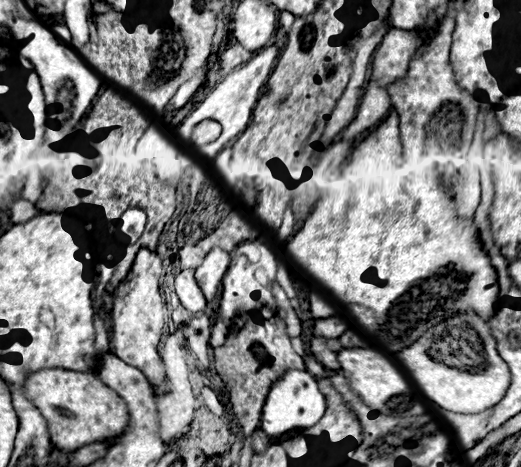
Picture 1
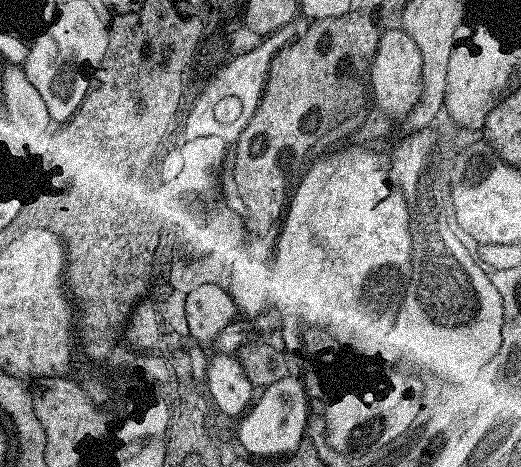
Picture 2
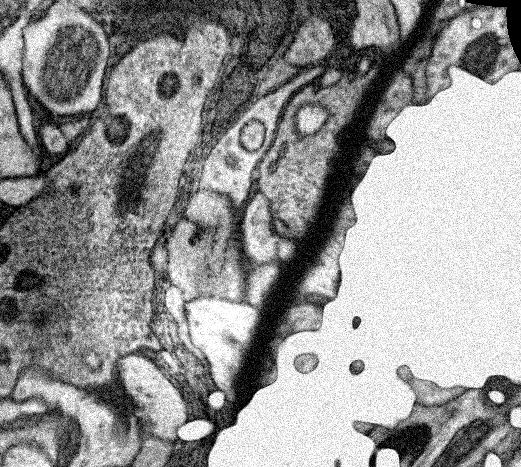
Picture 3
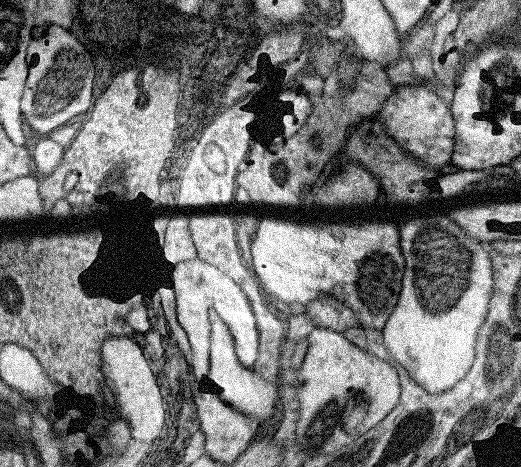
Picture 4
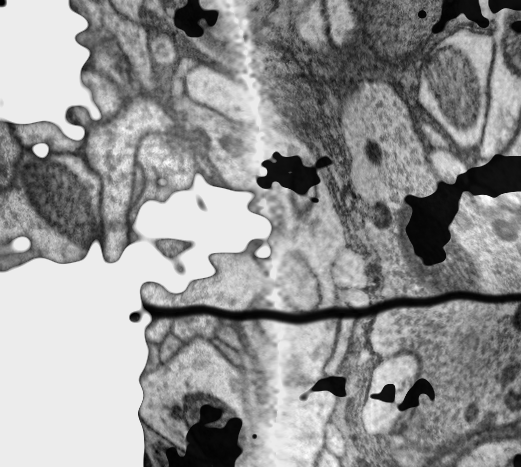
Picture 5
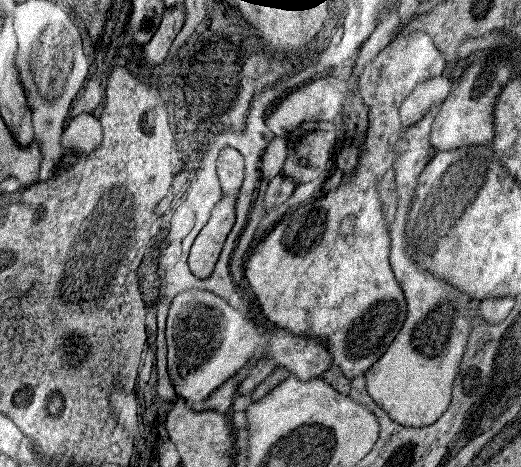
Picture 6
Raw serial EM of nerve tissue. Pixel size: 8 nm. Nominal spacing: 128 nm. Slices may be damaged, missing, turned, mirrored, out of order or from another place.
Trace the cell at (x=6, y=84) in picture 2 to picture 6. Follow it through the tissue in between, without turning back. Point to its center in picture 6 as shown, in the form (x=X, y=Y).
(x=86, y=135)

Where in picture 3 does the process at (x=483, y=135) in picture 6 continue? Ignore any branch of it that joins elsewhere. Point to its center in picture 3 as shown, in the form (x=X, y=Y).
(x=481, y=51)

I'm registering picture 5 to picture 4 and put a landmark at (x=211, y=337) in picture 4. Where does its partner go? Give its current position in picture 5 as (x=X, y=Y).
(x=305, y=351)

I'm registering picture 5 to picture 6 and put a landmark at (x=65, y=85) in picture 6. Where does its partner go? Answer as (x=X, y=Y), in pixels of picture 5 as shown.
(x=447, y=118)

